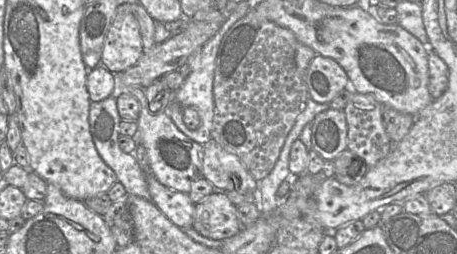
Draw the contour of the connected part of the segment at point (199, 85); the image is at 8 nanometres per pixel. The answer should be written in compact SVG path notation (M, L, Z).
M221 25L219 31L208 42L190 55L187 59L187 64L190 66L190 74L185 78L182 86L177 91L173 91L175 100L179 102L183 108L192 107L198 112L201 125L193 130L194 133L191 133L190 129L189 137L201 145L204 145L211 139L211 128L214 116L213 84L217 55L221 42L228 31L226 28L222 28Z

